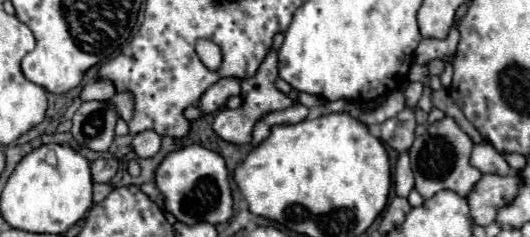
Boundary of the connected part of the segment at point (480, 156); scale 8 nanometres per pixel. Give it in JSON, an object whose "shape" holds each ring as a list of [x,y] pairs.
{"shape":[[[481,143],[481,145],[475,145],[473,147],[471,165],[477,167],[483,175],[487,175],[487,173],[509,175],[509,171],[511,171],[509,165],[507,165],[507,161],[503,159],[503,155],[497,153],[495,147],[489,145],[489,143]]]}

